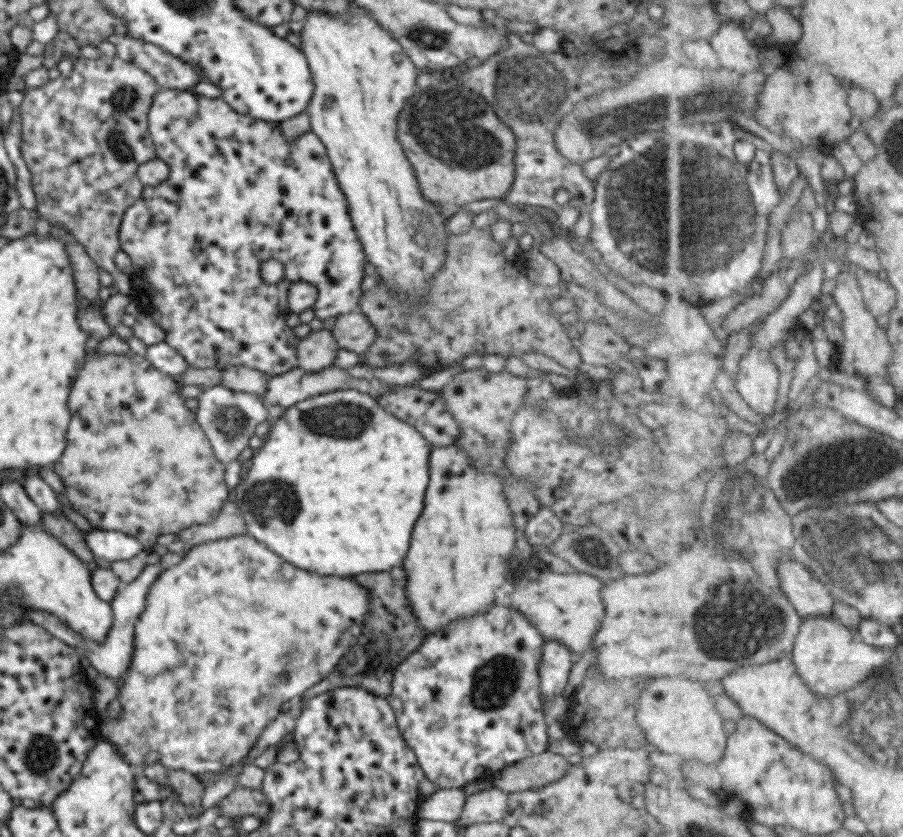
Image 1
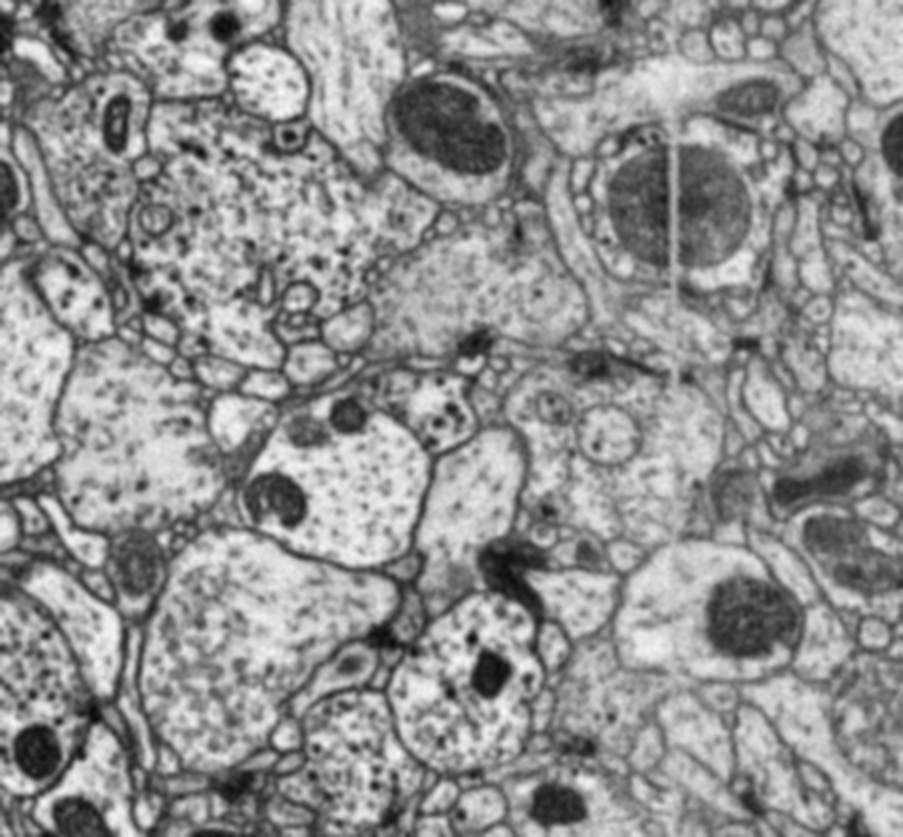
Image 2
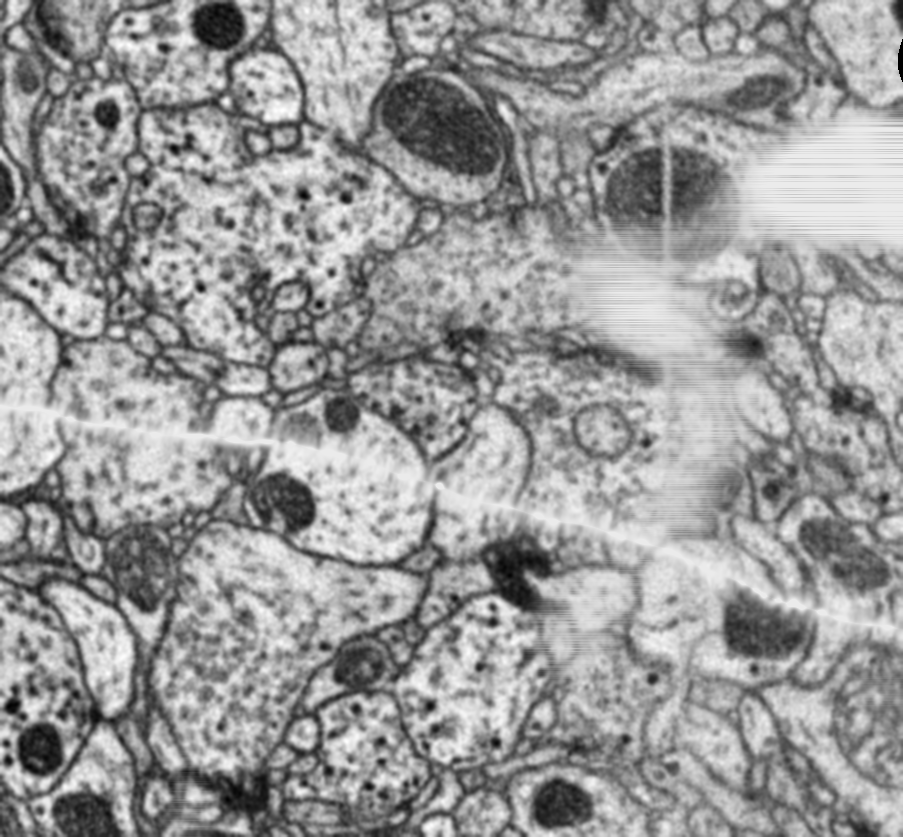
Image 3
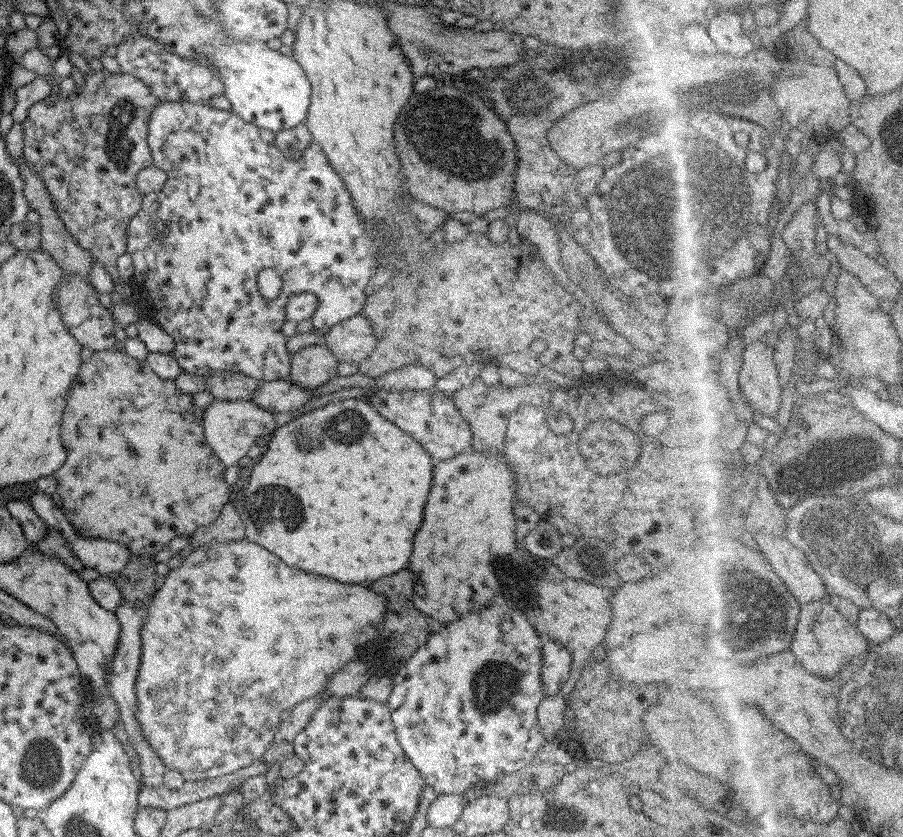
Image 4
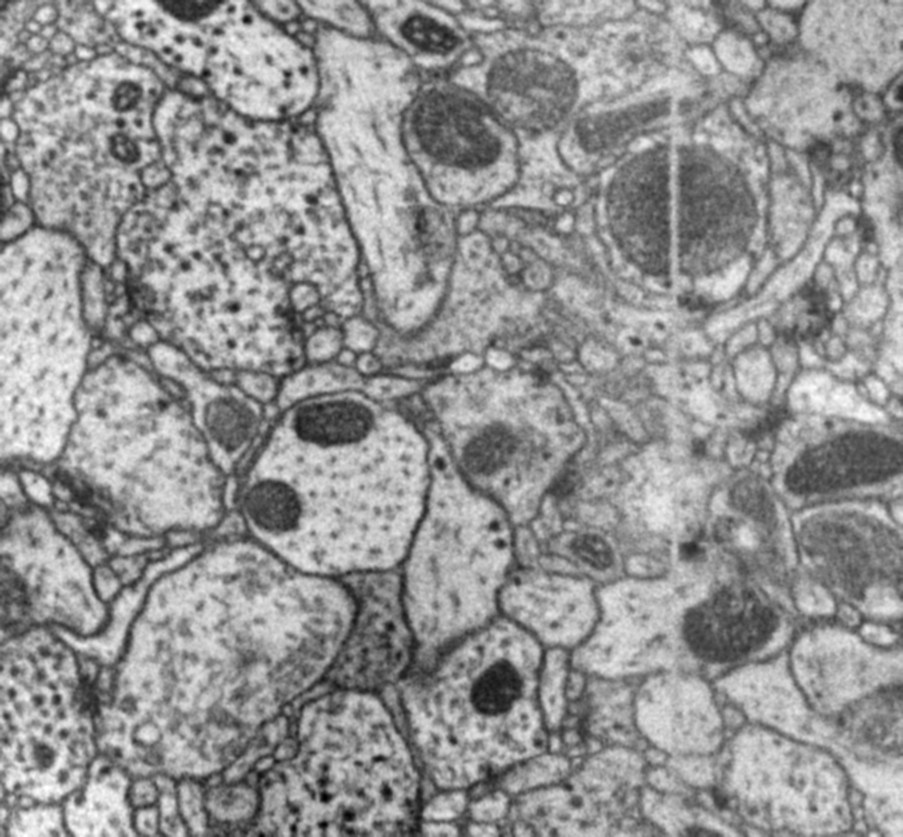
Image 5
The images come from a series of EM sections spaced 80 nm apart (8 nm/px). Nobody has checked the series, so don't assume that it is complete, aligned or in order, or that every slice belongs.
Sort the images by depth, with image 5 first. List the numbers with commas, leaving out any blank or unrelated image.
5, 1, 4, 2, 3

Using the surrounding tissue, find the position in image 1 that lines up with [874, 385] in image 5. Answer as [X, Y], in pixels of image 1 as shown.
[874, 385]

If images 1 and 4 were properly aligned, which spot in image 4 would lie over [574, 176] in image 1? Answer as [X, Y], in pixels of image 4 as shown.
[575, 185]

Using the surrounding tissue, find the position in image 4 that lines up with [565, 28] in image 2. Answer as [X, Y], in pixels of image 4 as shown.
[566, 37]

